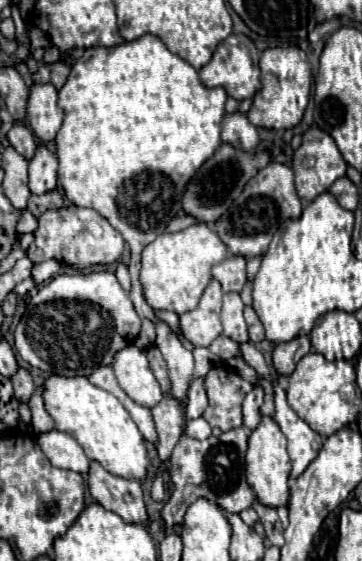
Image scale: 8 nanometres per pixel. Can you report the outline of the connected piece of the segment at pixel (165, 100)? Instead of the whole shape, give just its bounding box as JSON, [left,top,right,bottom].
[54,34,226,320]

